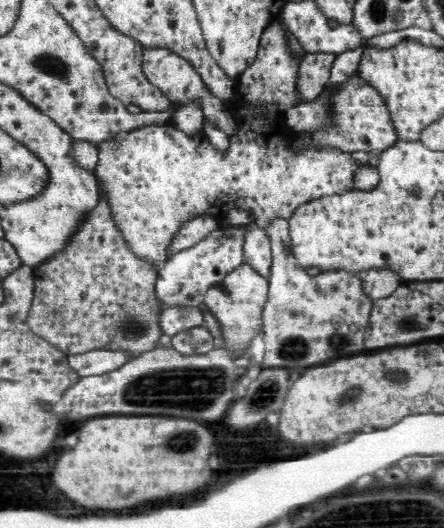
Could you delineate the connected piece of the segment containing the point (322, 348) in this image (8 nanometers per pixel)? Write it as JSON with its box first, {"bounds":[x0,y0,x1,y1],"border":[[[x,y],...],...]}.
{"bounds":[262,217,373,369],"border":[[[276,217],[266,227],[266,233],[271,241],[273,262],[269,275],[269,292],[266,303],[263,305],[262,339],[266,345],[262,359],[262,369],[284,367],[308,367],[322,361],[334,361],[342,357],[350,357],[362,351],[365,345],[366,328],[369,325],[373,299],[364,294],[360,272],[346,272],[330,270],[310,276],[304,268],[298,267],[294,255],[291,253],[289,221],[284,217]]]}

